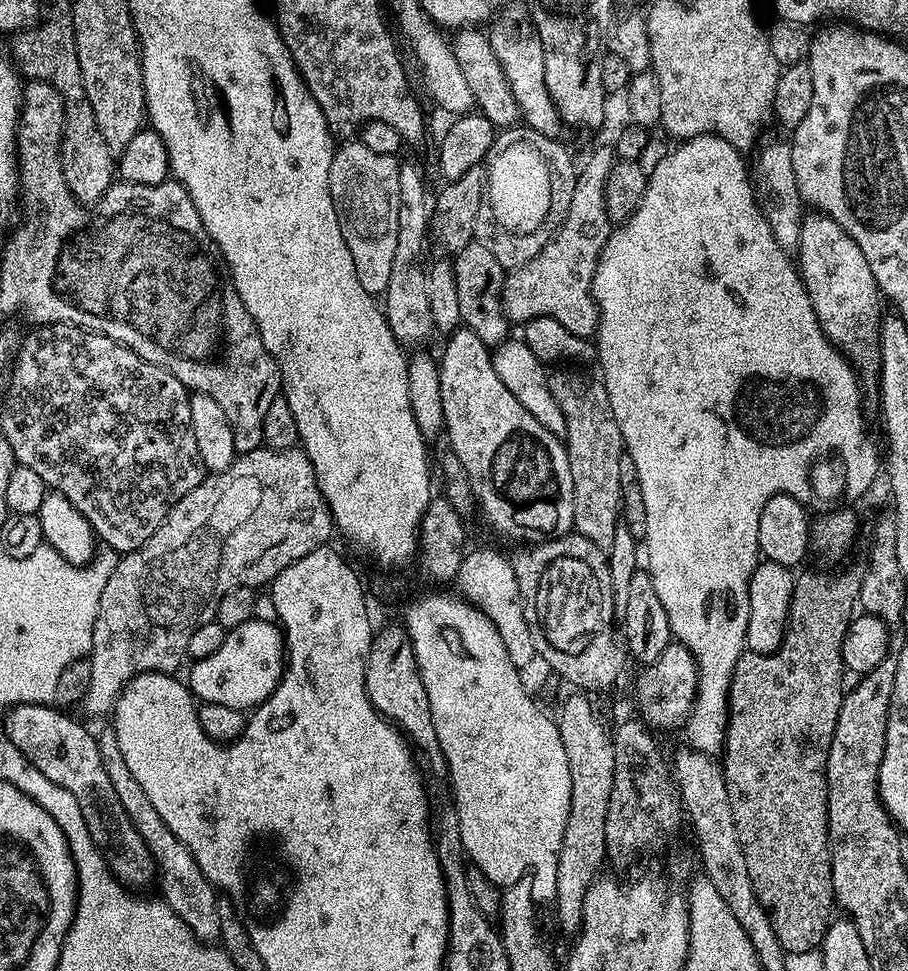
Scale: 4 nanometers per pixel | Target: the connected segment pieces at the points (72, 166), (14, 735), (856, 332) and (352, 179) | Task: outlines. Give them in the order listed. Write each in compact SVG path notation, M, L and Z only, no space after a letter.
M56 12L47 20L48 17L34 28L15 33L11 37L10 56L21 77L50 82L50 86L54 86L54 90L58 90L63 98L64 137L60 143L62 174L70 194L74 194L79 204L95 206L104 197L106 190L112 187L118 168L110 146L106 146L106 138L102 138L102 130L98 130L94 110L86 98L69 13Z
M18 704L9 707L3 717L2 731L50 782L62 786L62 790L70 790L70 794L78 798L90 834L107 856L112 873L129 889L140 890L143 884L151 882L152 872L154 876L152 851L144 845L122 802L118 802L118 794L114 794L97 737L91 736L74 717L64 712L67 711L52 704Z
M809 211L802 222L798 267L800 279L812 299L812 309L832 347L844 353L861 381L875 381L880 375L882 293L870 271L870 262L866 262L866 254L858 250L858 242L854 242L834 218Z
M362 143L341 144L344 145L341 148L339 145L332 154L330 190L336 200L342 234L346 238L350 258L354 258L358 282L362 282L367 292L382 294L388 288L390 270L394 270L394 250L398 247L400 164L396 156L374 154L374 150Z

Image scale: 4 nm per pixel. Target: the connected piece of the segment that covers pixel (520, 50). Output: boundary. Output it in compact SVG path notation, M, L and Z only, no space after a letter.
M531 23L524 25L516 32L513 40L492 40L494 54L498 54L498 60L502 62L504 72L512 87L514 98L520 104L523 121L527 127L532 128L538 134L546 134L553 138L559 137L560 131L566 128L560 119L560 111L554 106L550 98L550 90L546 88L546 62L542 54L542 42L536 37L536 30Z

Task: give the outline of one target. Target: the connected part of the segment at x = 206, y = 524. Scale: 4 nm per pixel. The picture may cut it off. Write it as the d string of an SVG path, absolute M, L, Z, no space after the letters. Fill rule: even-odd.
M261 446L237 455L236 461L226 470L205 475L201 484L194 486L194 490L190 490L190 494L186 494L186 498L182 498L172 507L170 514L162 522L162 526L158 526L158 530L154 530L154 534L144 545L133 552L123 553L117 559L116 568L110 574L110 578L102 590L100 613L94 622L94 634L92 635L94 643L90 653L92 666L90 670L90 690L84 696L82 708L85 708L92 716L104 716L107 712L109 715L115 709L116 699L119 698L120 691L138 674L143 672L175 673L177 671L175 668L188 656L191 635L199 627L215 621L216 611L225 594L239 587L256 590L259 589L259 584L271 585L272 579L282 570L286 570L286 566L298 562L298 558L310 554L310 550L325 547L331 541L328 540L331 536L334 536L332 512L328 508L328 501L324 499L322 490L316 481L311 458L299 447L278 450L277 448Z

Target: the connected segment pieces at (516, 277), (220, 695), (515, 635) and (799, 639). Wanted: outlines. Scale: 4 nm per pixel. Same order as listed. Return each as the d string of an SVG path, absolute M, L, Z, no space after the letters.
M611 147L600 148L576 173L576 185L572 195L572 205L568 207L562 219L559 221L560 229L556 237L537 254L536 257L525 259L519 265L516 273L509 275L504 282L504 313L508 315L513 325L523 326L529 320L538 318L554 318L554 322L562 322L570 334L578 334L585 338L595 337L596 327L600 325L600 307L592 296L592 283L596 267L600 262L600 255L606 246L608 237L614 231L614 221L608 216L606 206L606 186L608 175L614 163L614 152Z
M260 619L247 620L231 629L214 654L192 664L186 683L197 701L252 710L280 685L286 663L284 634L271 619Z
M484 548L481 552L469 551L465 555L462 570L457 572L454 581L458 586L459 595L463 596L467 603L475 606L478 611L488 616L499 635L504 638L504 651L510 654L510 662L513 666L525 666L533 659L537 659L538 650L532 641L530 626L524 617L524 602L520 599L518 582L512 569L511 559L506 558L500 552L492 548Z
M804 572L796 576L794 594L790 598L788 611L788 629L784 631L784 640L777 652L763 656L757 652L745 651L738 658L738 666L734 666L734 674L728 691L728 727L724 729L724 747L722 749L722 767L724 781L732 807L734 826L738 834L738 842L742 846L742 854L746 858L746 870L750 874L752 889L761 906L770 918L770 926L774 926L774 934L778 934L778 942L782 942L785 953L814 952L823 945L824 935L834 913L834 893L832 890L832 854L828 842L828 775L826 762L830 742L834 738L834 726L838 726L838 710L842 710L842 702L846 691L844 676L846 669L842 658L842 642L846 638L846 630L854 619L860 599L860 582L862 576L857 572L844 572L835 576L832 572Z

